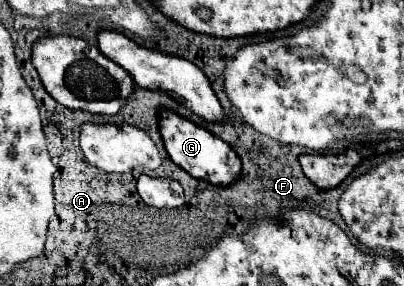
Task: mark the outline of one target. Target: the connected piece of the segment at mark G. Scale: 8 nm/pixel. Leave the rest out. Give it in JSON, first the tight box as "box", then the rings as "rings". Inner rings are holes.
{"box":[159,111,241,185],"rings":[[[159,111],[159,133],[163,137],[163,143],[171,161],[179,165],[181,169],[185,169],[189,175],[197,179],[205,179],[213,185],[229,185],[239,177],[241,161],[237,153],[223,139],[195,125],[193,121],[183,119],[181,115],[175,115],[173,111]]]}

